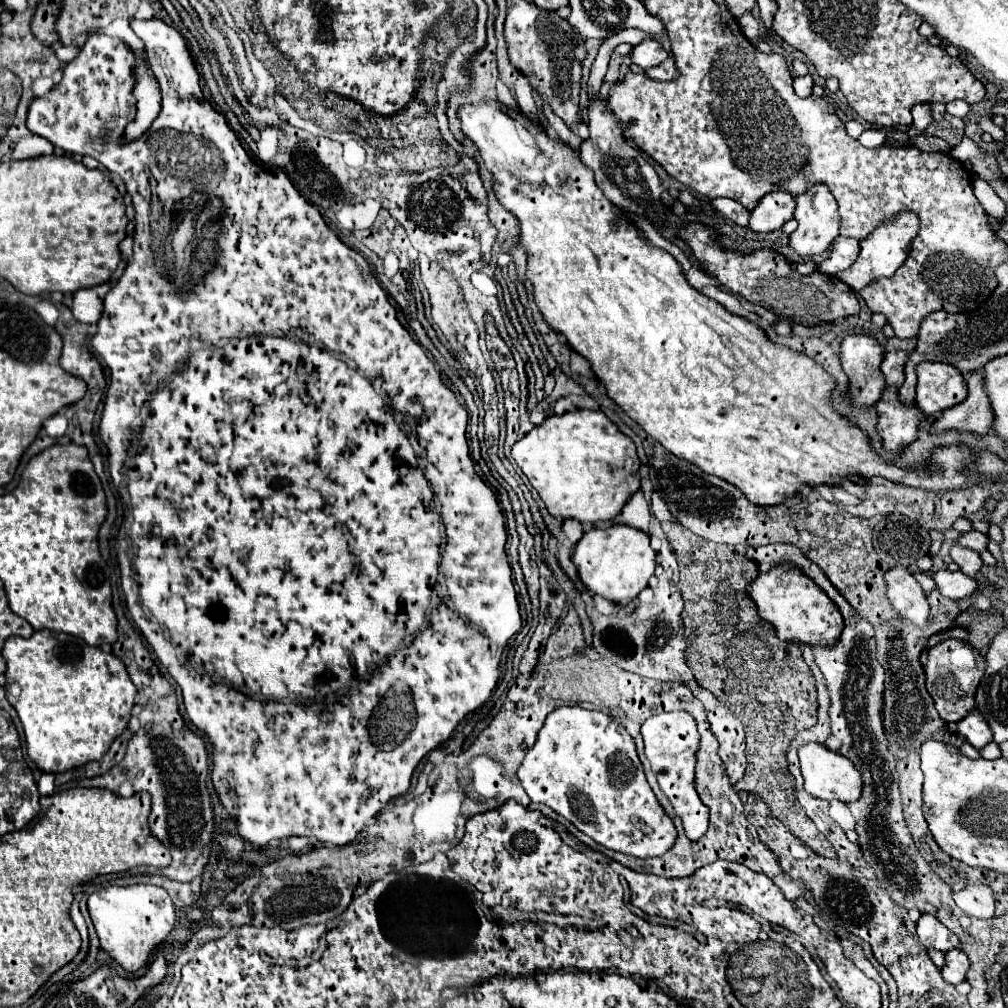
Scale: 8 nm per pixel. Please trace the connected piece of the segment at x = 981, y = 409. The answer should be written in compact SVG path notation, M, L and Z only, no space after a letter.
M979 372L965 374L969 396L959 406L953 406L941 414L939 420L931 426L933 434L943 434L949 430L973 432L977 436L987 436L993 424L993 410L989 398L983 390L983 376Z

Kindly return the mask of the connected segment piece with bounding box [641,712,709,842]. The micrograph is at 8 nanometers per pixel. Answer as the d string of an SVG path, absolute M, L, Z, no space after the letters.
M663 712L655 714L649 720L643 722L641 726L641 736L645 742L645 756L651 762L651 770L657 776L657 782L671 802L677 818L683 824L685 836L695 842L707 832L707 820L709 820L709 810L707 806L699 800L695 792L695 782L693 782L693 772L695 772L695 750L699 746L699 734L693 716L687 712Z

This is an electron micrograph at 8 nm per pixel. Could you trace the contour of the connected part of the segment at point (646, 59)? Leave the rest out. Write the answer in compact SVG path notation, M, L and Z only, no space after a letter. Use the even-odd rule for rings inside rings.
M645 40L641 44L637 44L631 52L631 62L645 68L657 66L667 58L667 52L663 50L663 46L657 40Z

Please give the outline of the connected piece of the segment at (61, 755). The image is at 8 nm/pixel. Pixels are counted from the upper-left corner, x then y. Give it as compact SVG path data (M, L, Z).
M37 630L31 638L11 636L3 646L3 658L7 662L5 696L17 710L27 738L27 754L39 770L57 774L99 760L109 750L113 738L127 728L137 688L133 686L125 664L115 654L91 648L81 638L69 634Z

